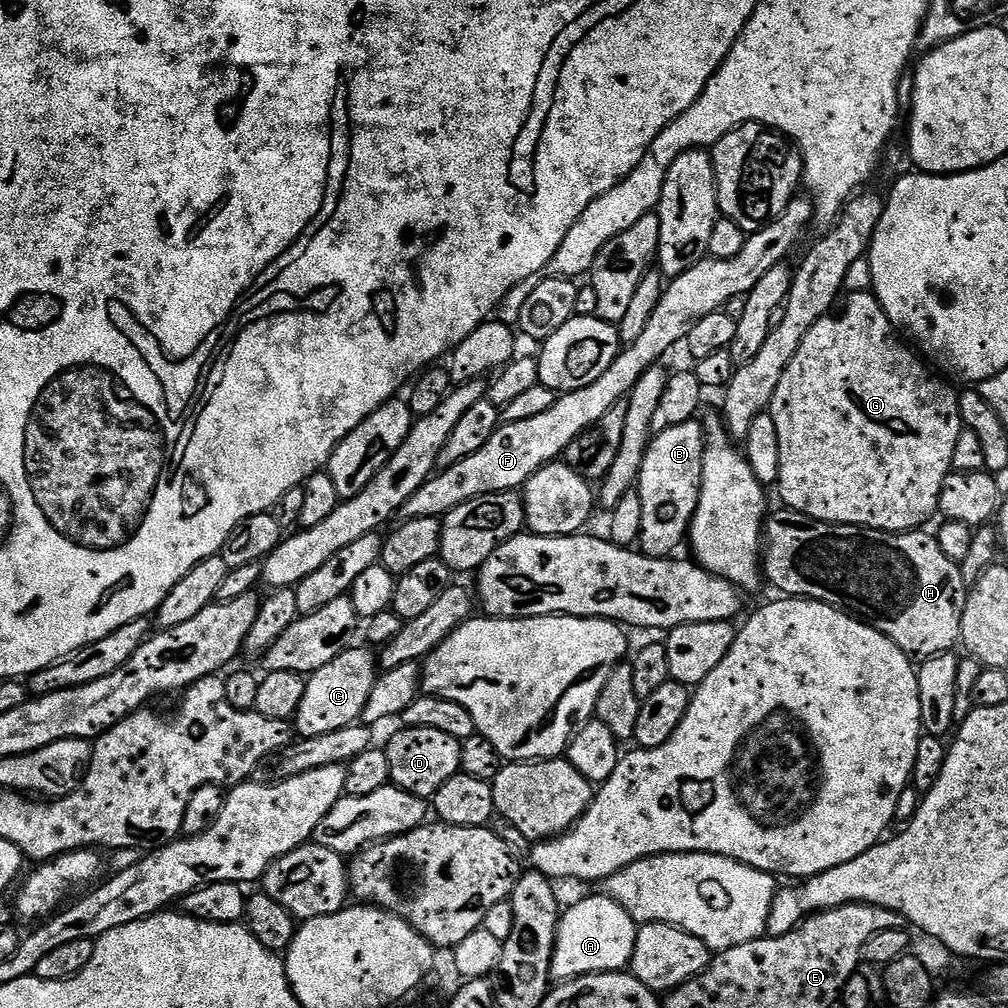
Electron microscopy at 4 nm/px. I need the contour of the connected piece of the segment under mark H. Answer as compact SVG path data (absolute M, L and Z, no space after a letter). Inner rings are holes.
M773 511L767 517L764 525L764 543L762 545L762 576L767 583L769 580L780 591L777 593L788 598L817 600L823 604L847 610L851 615L870 625L871 628L877 628L882 634L886 634L890 638L890 642L894 642L905 654L920 662L929 660L931 656L937 656L943 652L951 652L957 647L960 638L960 627L962 626L964 603L968 600L970 588L962 578L959 564L954 563L950 558L946 558L946 554L942 554L942 546L938 546L936 537L931 531L883 532L877 528L866 528L863 524L827 524L821 520L810 518L801 512L779 511L776 513Z

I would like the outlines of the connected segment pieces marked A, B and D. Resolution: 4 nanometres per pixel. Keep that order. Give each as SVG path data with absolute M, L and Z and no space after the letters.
M601 894L601 896L588 896L585 900L580 900L577 904L572 904L563 909L562 915L560 917L560 925L556 931L556 949L552 955L552 980L556 982L563 982L565 980L573 980L579 976L589 976L590 974L598 974L599 972L622 972L625 971L632 963L632 955L634 954L634 942L636 941L636 921L630 918L630 914L624 907L617 902L617 900L612 899L611 896L607 894Z
M699 419L670 426L670 430L655 433L648 441L638 477L642 498L642 530L639 551L654 558L668 558L689 535L694 510L698 506L702 470L704 469L704 426Z
M418 726L417 728L401 727L401 732L396 732L386 743L386 751L390 758L390 781L395 787L406 790L415 796L431 798L447 782L451 776L461 771L460 745L458 738L450 738L443 730L434 730L430 726Z

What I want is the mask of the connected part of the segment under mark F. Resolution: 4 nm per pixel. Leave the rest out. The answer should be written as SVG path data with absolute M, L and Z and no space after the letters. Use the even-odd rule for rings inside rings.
M793 198L788 209L778 219L767 224L762 230L751 233L746 246L742 246L741 252L734 254L734 258L722 258L721 260L705 258L699 260L694 266L690 266L690 270L686 270L682 275L671 277L654 314L650 314L650 322L646 322L646 330L642 330L642 335L638 337L638 342L621 347L610 370L606 370L606 374L602 374L602 378L598 378L598 382L590 382L590 386L582 386L582 390L557 395L554 406L550 406L550 410L542 410L542 414L534 414L534 418L526 418L522 422L510 422L509 424L501 423L500 427L496 429L496 433L490 438L490 442L486 442L486 446L482 446L482 450L478 450L478 454L474 454L470 458L462 458L462 462L437 471L422 487L414 490L414 494L410 494L408 501L400 507L399 515L404 520L413 520L423 516L443 518L450 510L462 506L462 502L470 502L474 498L489 496L495 492L523 489L524 483L539 468L563 457L566 446L570 446L570 442L574 442L574 438L578 438L578 434L582 434L582 430L586 430L594 422L598 422L598 418L602 418L602 414L606 414L606 410L610 410L610 406L614 406L614 402L625 399L638 382L638 378L642 378L642 374L646 374L648 368L657 367L661 363L660 359L675 344L683 345L687 341L690 330L694 330L694 326L698 326L698 322L702 322L702 318L706 318L706 314L721 311L730 298L747 297L748 293L754 290L754 286L758 286L758 282L762 282L765 274L770 274L770 270L774 270L774 266L783 264L789 259L788 251L799 242L804 227L808 223L811 225L814 220L811 199L800 199Z

